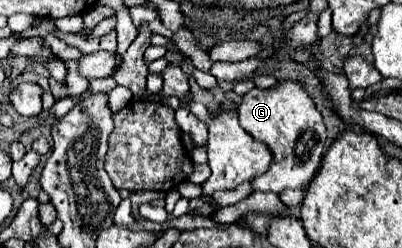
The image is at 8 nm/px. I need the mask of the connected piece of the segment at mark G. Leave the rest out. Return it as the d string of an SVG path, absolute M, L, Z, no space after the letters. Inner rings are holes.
M285 81L271 89L251 89L239 105L239 123L255 141L267 145L273 155L269 171L251 179L255 191L283 193L285 189L303 189L315 177L327 135L321 113L301 85Z

